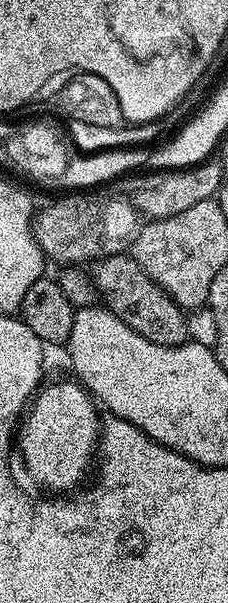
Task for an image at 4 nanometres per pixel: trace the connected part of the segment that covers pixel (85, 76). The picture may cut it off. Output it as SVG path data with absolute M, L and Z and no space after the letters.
M71 67L58 71L57 75L50 76L45 85L41 86L41 117L60 129L65 139L73 144L77 154L100 154L116 152L133 147L137 151L159 151L172 142L178 141L185 127L190 125L200 107L195 89L185 95L185 103L177 103L173 115L167 121L147 123L147 127L135 131L125 131L121 117L119 117L119 95L115 87L107 87L107 83L95 75L94 70L86 67Z

